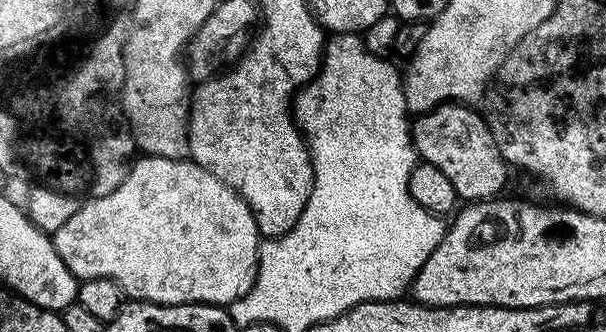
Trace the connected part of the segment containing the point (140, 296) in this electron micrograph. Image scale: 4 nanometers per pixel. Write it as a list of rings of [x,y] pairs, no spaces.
[[[184,158],[133,161],[126,180],[122,180],[110,196],[85,201],[78,212],[51,235],[58,256],[62,256],[62,264],[70,268],[77,280],[114,280],[129,299],[141,302],[160,302],[164,306],[205,302],[227,307],[246,296],[256,279],[256,261],[262,241],[260,229],[247,204],[222,184],[218,176],[211,174],[207,166],[196,162],[187,162]]]

